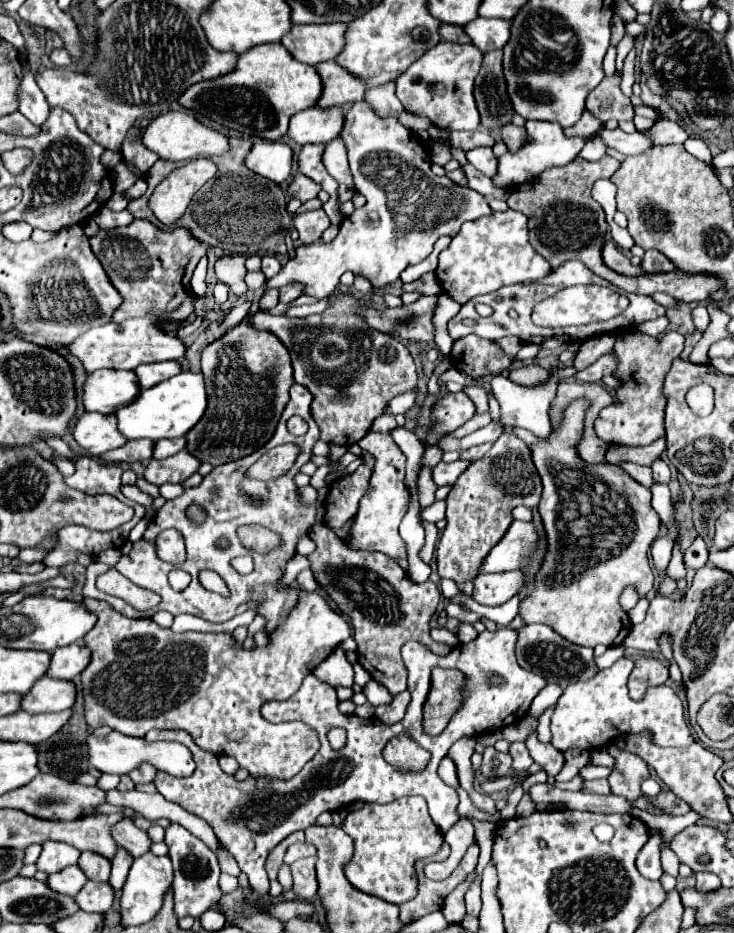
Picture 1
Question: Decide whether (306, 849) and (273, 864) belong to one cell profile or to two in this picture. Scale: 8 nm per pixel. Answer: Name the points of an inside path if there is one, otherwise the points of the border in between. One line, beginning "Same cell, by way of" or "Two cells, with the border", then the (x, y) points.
Two cells, with the border (284, 863), (284, 857), (287, 853), (287, 850), (293, 844), (303, 843), (304, 841), (306, 841)

